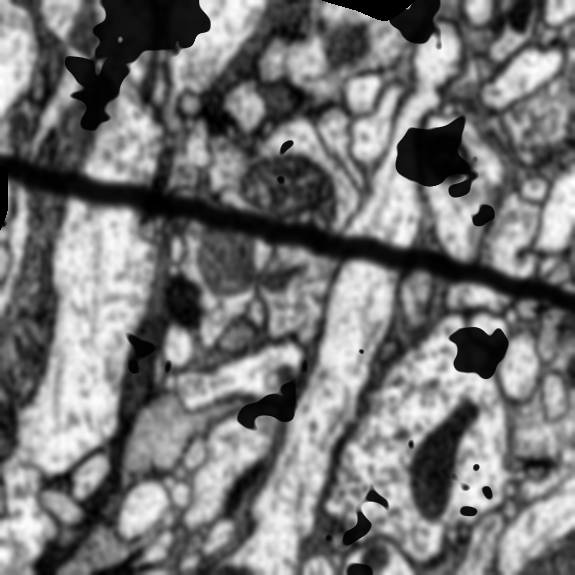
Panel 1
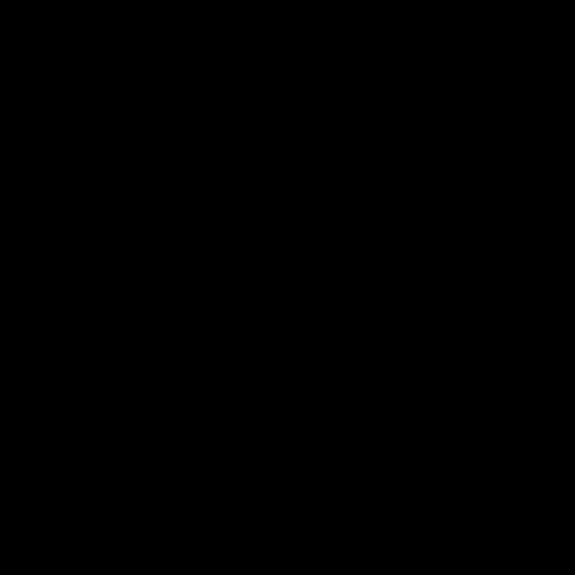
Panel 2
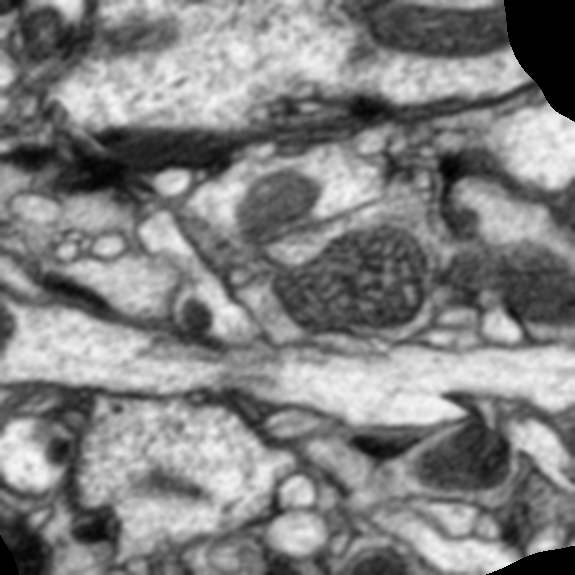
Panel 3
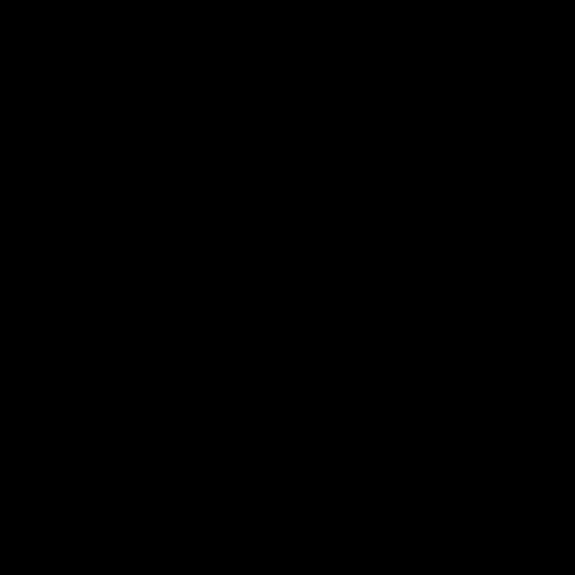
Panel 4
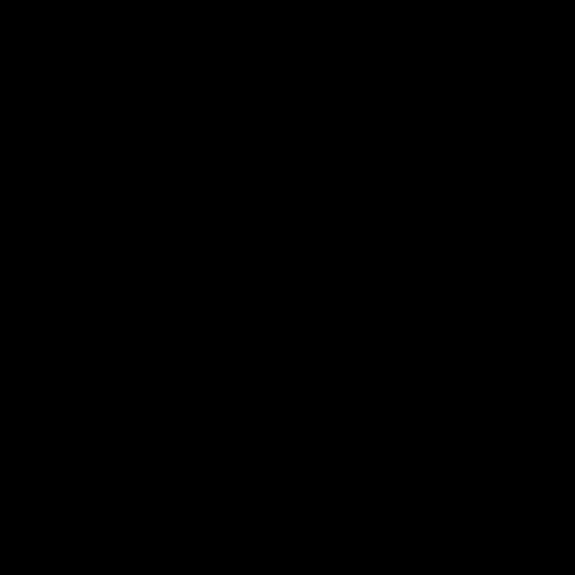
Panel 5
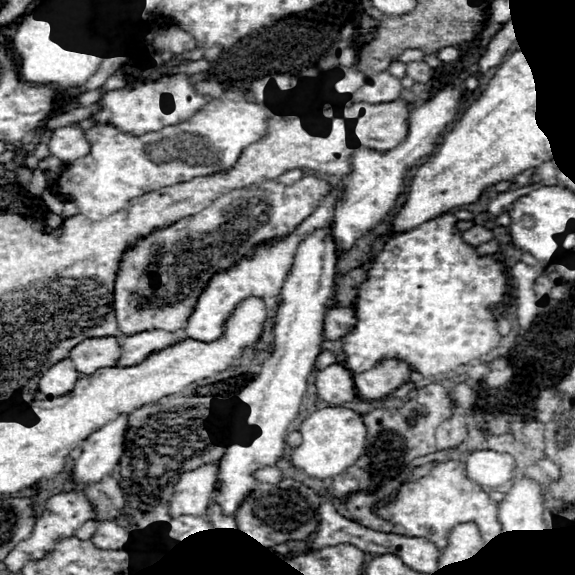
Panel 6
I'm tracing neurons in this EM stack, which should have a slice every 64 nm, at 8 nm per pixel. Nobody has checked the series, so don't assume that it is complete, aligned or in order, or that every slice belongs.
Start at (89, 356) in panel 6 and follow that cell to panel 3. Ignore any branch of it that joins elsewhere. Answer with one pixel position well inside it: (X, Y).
(460, 315)

